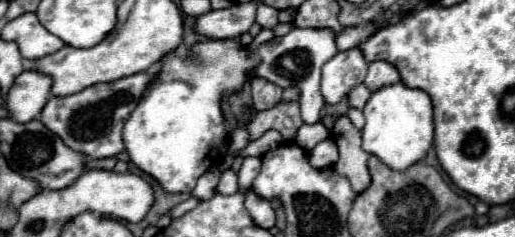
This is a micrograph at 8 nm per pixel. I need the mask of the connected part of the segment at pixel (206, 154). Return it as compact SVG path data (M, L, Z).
M294 28L290 34L262 44L256 52L248 52L232 40L196 44L192 48L192 58L178 58L176 52L170 52L154 68L158 78L148 86L124 126L126 152L130 160L156 178L166 192L190 194L196 180L212 166L210 154L226 154L230 134L224 126L222 98L242 88L246 70L282 88L296 86L300 90L302 120L306 124L316 124L324 106L320 70L324 62L336 54L336 34L330 28Z

